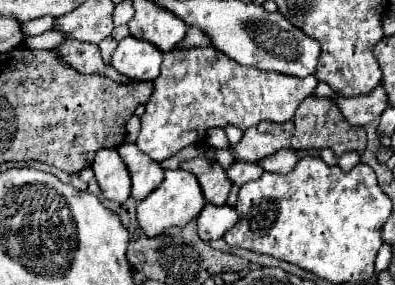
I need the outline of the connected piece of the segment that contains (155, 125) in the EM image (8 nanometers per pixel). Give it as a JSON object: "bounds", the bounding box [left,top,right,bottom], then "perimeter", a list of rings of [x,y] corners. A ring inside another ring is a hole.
{"bounds":[138,48,316,162],"perimeter":[[[214,48],[172,50],[164,54],[162,72],[154,80],[154,94],[142,114],[142,130],[138,148],[152,160],[162,162],[186,146],[196,146],[206,140],[210,128],[226,128],[228,124],[246,130],[262,120],[286,122],[296,108],[316,88],[316,78],[302,80],[274,72],[258,72],[256,68],[240,66]]]}

